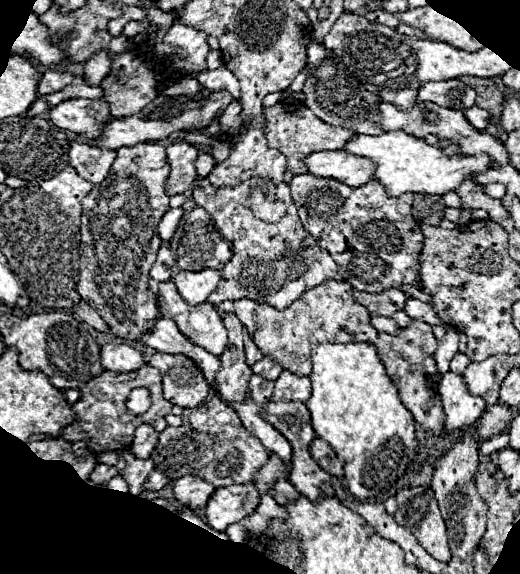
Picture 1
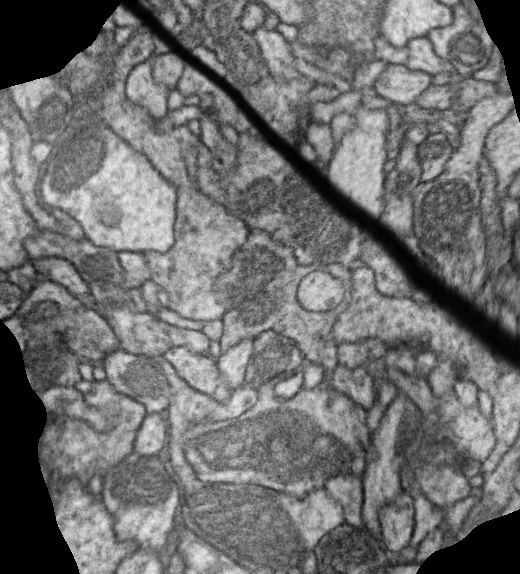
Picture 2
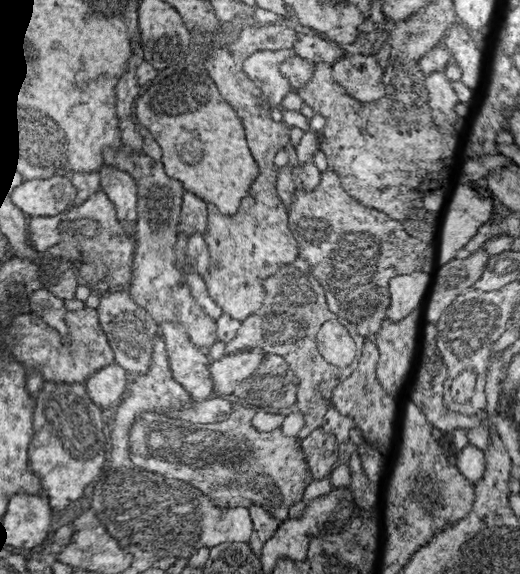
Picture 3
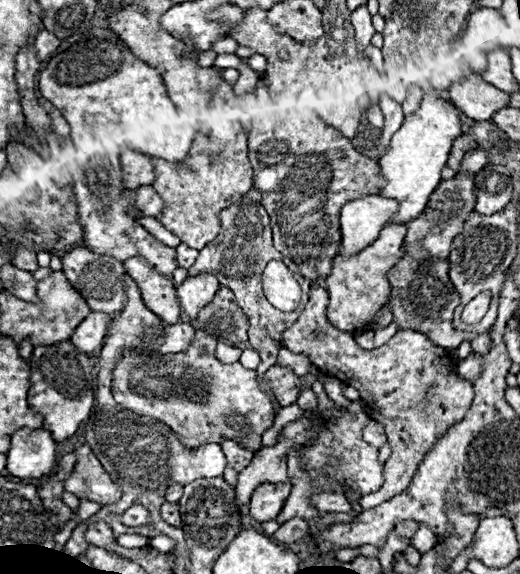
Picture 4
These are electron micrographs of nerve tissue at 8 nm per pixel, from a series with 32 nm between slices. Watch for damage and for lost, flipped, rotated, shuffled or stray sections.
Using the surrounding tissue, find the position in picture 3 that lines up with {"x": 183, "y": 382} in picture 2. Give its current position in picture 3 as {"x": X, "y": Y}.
{"x": 164, "y": 363}

